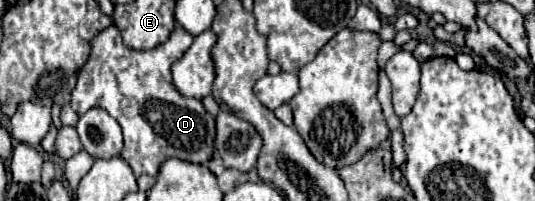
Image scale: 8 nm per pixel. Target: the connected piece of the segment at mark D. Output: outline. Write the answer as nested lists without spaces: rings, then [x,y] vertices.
[[[116,26],[102,30],[92,40],[90,58],[78,74],[70,106],[78,114],[94,106],[104,108],[124,128],[124,148],[120,156],[136,176],[156,176],[164,158],[180,158],[196,164],[206,164],[214,158],[216,118],[208,114],[200,100],[182,96],[172,86],[172,62],[176,62],[192,42],[194,36],[182,26],[176,26],[164,44],[144,52],[126,48]]]

